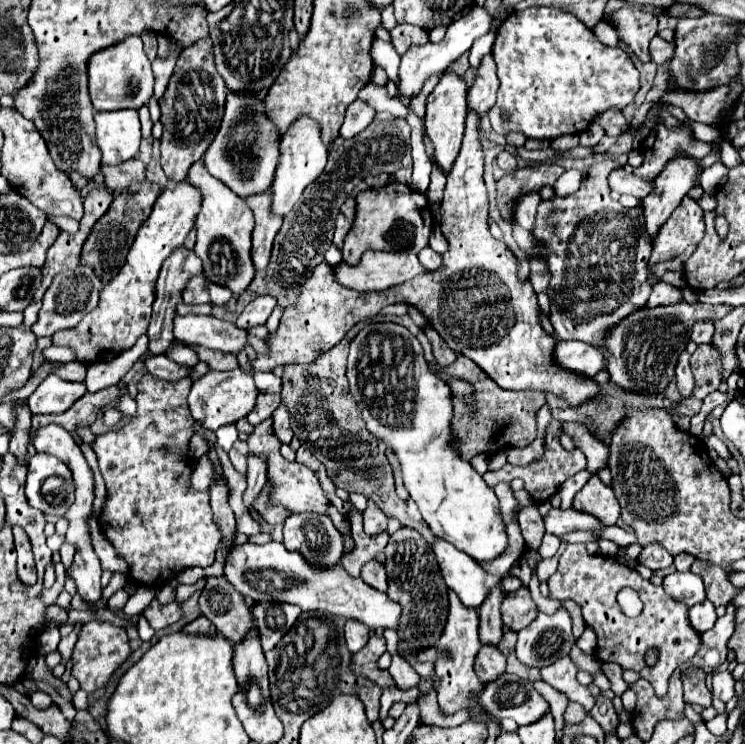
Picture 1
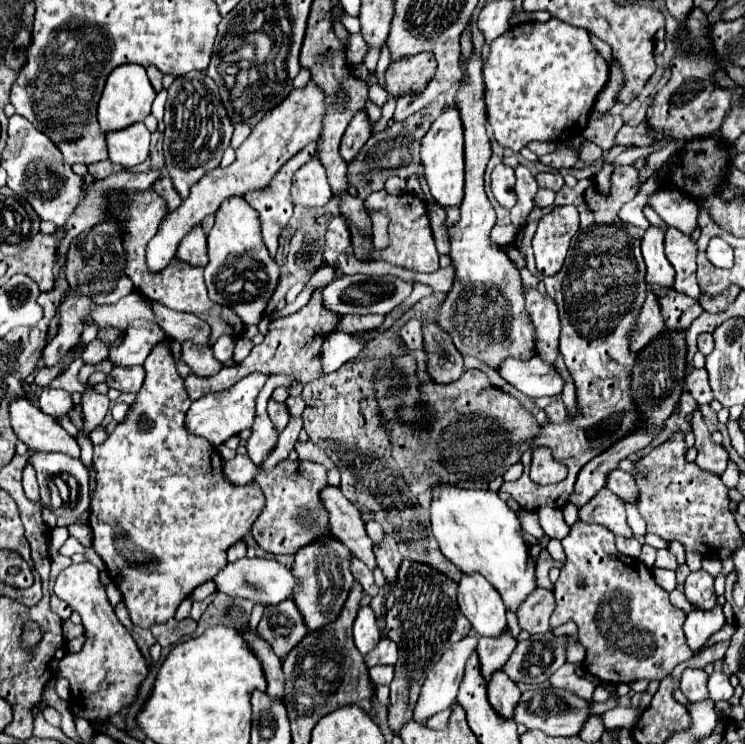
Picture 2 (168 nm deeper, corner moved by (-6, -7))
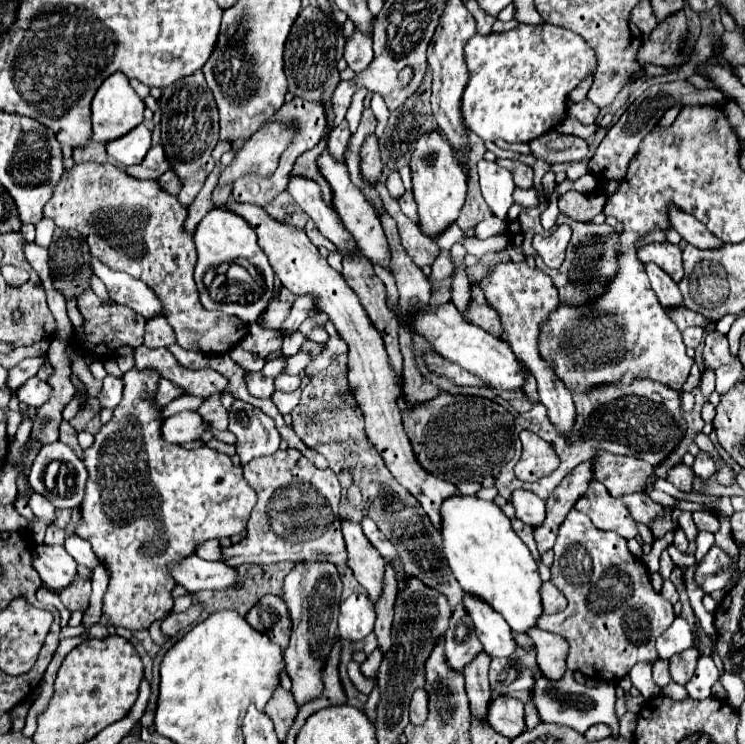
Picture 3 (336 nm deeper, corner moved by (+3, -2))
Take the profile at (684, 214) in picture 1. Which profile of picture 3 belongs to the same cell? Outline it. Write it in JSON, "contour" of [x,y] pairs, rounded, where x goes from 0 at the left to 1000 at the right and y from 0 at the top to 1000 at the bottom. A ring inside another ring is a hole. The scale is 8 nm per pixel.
{"contour":[[[868,327],[858,335],[860,353],[879,353],[885,362],[893,362],[895,370],[911,380],[917,372],[917,351],[914,335],[901,327]]]}

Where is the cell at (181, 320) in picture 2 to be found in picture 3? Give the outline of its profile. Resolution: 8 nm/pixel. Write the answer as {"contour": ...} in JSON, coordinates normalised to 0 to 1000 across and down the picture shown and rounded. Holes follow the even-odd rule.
{"contour":[[[125,343],[119,345],[119,356],[125,359],[125,367],[138,378],[146,399],[157,410],[176,413],[179,418],[184,418],[195,429],[203,429],[208,423],[219,423],[216,405],[208,399],[208,394],[195,380],[184,378],[181,372],[176,372],[170,367],[157,367],[157,364],[146,362],[136,351],[130,351],[130,345],[125,345]]]}

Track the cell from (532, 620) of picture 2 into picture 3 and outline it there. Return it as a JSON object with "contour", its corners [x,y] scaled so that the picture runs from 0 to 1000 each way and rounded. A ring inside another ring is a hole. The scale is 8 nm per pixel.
{"contour":[[[740,781],[737,784],[729,784],[726,802],[729,802],[732,824],[750,824],[750,821],[756,821],[761,816],[758,800],[753,800],[753,794],[748,794],[748,789]]]}

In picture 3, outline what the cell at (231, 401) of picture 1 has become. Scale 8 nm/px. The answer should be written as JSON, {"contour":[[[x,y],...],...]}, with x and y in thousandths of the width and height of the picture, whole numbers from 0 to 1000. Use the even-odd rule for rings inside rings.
{"contour":[[[264,550],[238,555],[216,571],[216,585],[221,585],[224,595],[248,595],[270,590],[272,582],[278,582],[283,574],[270,563]]]}

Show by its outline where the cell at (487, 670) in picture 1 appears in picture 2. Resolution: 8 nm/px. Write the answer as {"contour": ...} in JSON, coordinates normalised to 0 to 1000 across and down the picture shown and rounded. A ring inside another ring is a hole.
{"contour":[[[674,901],[663,903],[663,909],[658,909],[655,914],[655,944],[660,946],[660,952],[671,962],[687,965],[695,941],[698,941],[698,925],[679,909],[679,903]]]}

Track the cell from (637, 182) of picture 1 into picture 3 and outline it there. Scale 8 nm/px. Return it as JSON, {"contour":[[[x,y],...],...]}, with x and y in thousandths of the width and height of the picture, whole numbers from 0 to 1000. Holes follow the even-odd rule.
{"contour":[[[901,278],[898,294],[901,294],[901,305],[906,310],[911,310],[914,319],[925,329],[933,329],[938,335],[962,335],[962,332],[970,332],[970,324],[962,321],[960,316],[954,316],[952,308],[946,308],[941,302],[941,297],[936,297],[930,289],[925,289],[919,284],[911,284],[909,278]]]}

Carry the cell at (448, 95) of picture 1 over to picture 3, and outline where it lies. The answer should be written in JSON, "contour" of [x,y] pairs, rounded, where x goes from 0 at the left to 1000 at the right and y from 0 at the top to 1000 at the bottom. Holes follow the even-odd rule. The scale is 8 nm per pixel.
{"contour":[[[579,176],[560,190],[560,200],[552,211],[552,238],[554,238],[554,265],[562,289],[562,308],[568,316],[584,321],[616,294],[627,262],[627,235],[613,222],[605,195],[589,176]]]}

